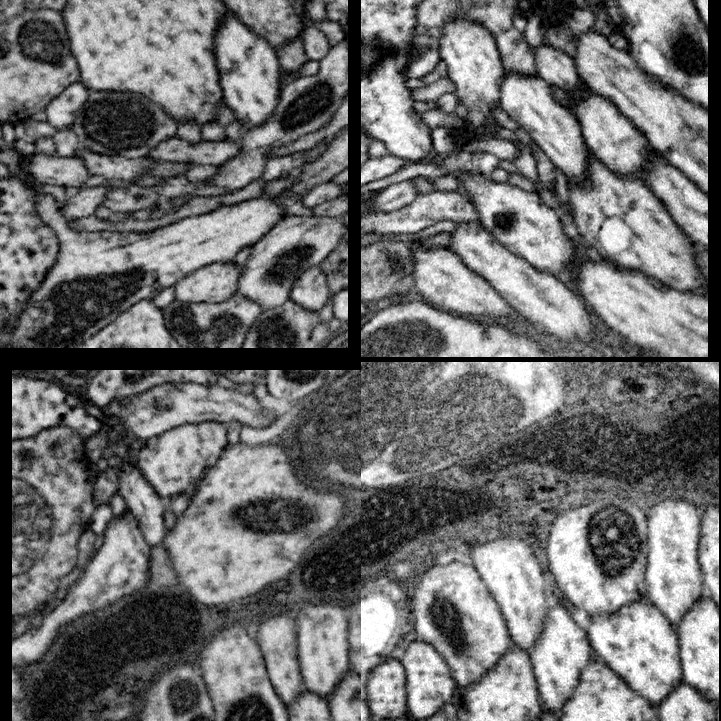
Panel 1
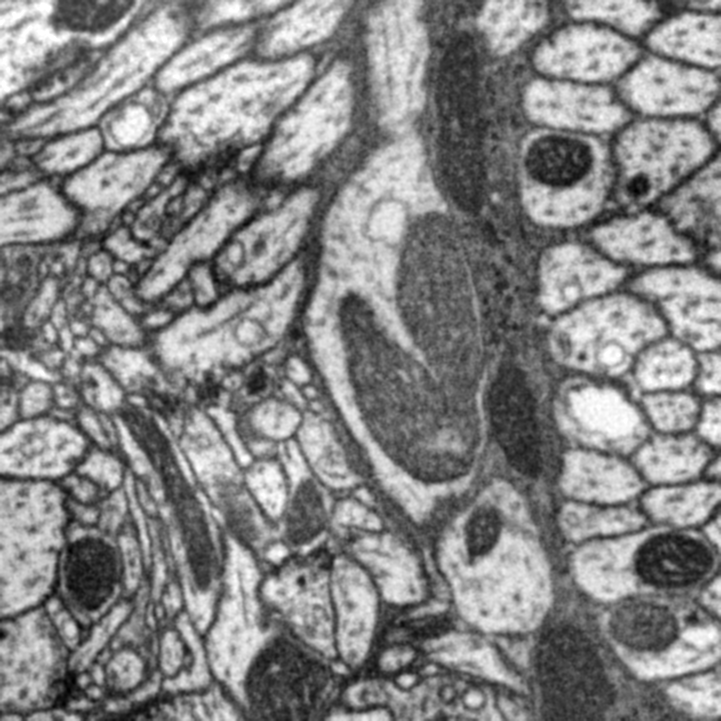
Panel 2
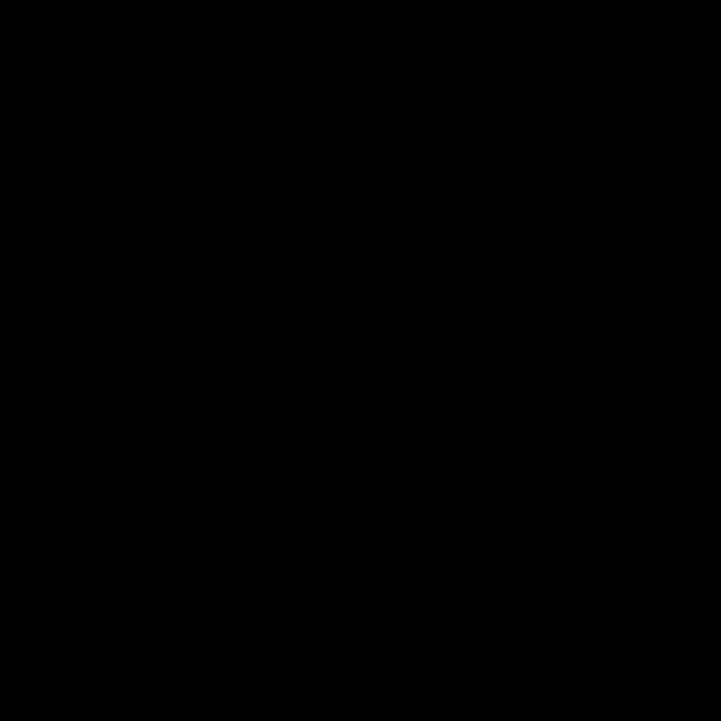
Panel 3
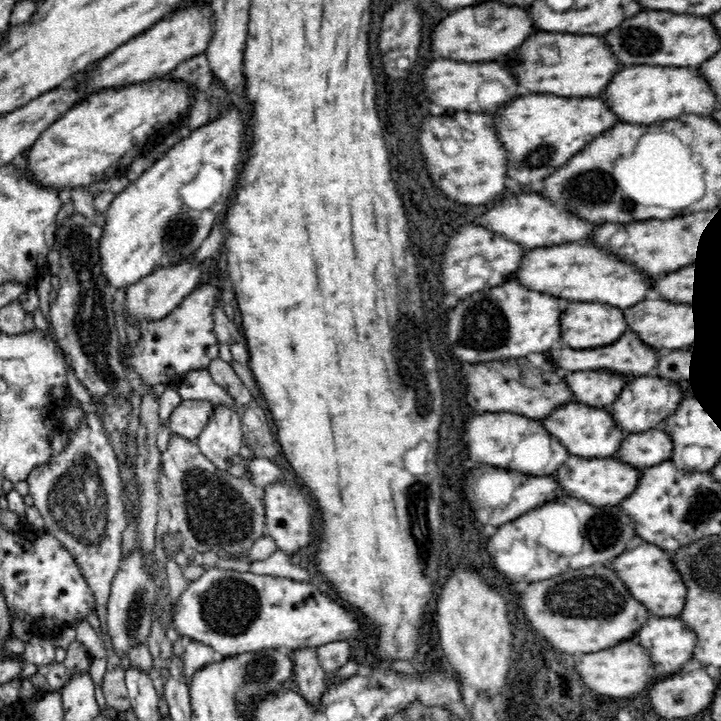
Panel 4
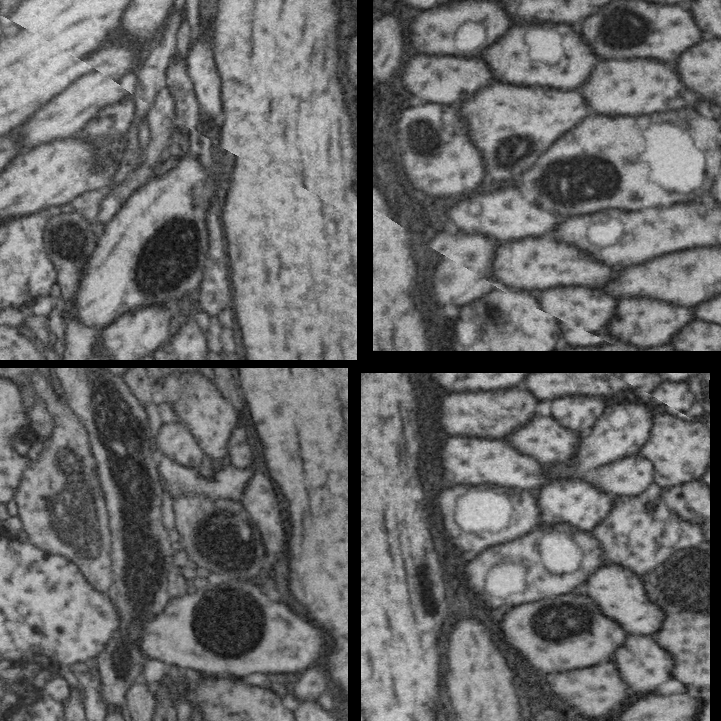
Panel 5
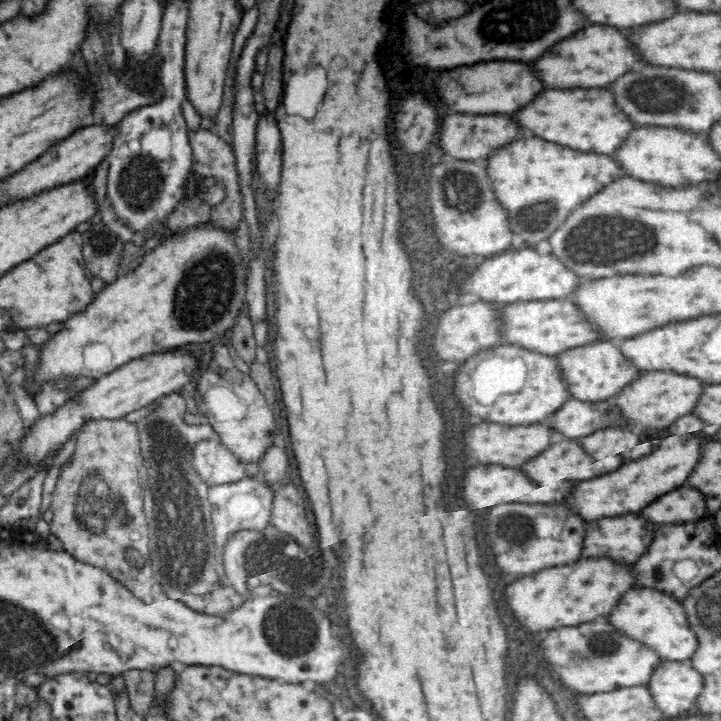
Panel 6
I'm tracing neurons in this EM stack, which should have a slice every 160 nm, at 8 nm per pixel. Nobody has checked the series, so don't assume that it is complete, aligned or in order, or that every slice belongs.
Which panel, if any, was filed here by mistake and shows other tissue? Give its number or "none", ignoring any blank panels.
none

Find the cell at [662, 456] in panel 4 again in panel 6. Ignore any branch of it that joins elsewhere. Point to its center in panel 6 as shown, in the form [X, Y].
[684, 505]

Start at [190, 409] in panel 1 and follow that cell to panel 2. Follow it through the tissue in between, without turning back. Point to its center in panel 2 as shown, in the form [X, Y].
[355, 599]

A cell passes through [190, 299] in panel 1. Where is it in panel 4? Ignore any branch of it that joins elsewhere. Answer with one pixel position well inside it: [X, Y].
[221, 440]

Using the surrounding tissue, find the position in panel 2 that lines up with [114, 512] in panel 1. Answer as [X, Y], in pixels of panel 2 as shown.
[453, 658]

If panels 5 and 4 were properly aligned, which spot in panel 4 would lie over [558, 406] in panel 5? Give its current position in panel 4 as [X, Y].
[564, 391]

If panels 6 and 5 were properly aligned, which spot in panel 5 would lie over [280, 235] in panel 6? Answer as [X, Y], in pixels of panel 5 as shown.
[236, 210]

